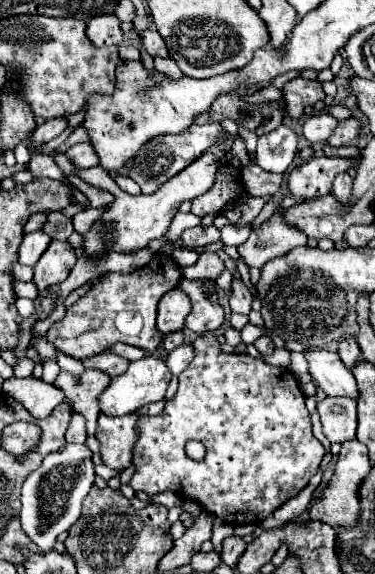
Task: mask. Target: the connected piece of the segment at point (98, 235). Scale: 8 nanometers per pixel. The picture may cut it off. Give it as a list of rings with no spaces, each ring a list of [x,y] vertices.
[[[212,146],[210,150],[206,150],[206,154],[202,154],[200,158],[196,158],[190,166],[186,166],[186,170],[182,170],[180,174],[176,174],[174,178],[170,178],[170,182],[166,182],[162,188],[158,188],[154,194],[146,196],[146,194],[138,194],[138,196],[130,196],[126,192],[122,192],[114,180],[110,178],[110,172],[102,170],[102,166],[90,168],[90,170],[74,170],[74,166],[70,166],[70,160],[66,160],[64,152],[54,152],[50,150],[48,156],[54,158],[54,162],[60,166],[64,178],[66,176],[78,176],[80,180],[84,180],[86,184],[92,184],[96,188],[102,188],[106,192],[110,192],[116,200],[114,200],[114,212],[102,214],[102,218],[98,222],[94,222],[94,226],[90,228],[88,234],[84,234],[84,252],[90,256],[98,256],[104,252],[124,252],[130,254],[134,250],[146,248],[150,240],[162,238],[170,224],[174,214],[180,210],[180,204],[184,200],[194,200],[200,194],[206,194],[212,186],[214,186],[214,178],[216,178],[216,170],[220,164],[226,164],[226,152],[224,146]]]

